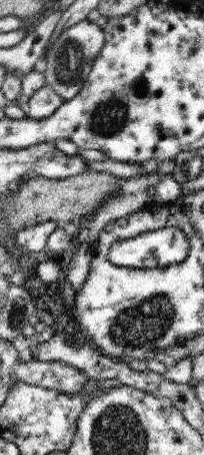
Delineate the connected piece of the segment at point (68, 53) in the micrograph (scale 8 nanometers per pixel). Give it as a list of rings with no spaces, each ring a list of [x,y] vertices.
[[[87,19],[63,30],[49,50],[44,71],[46,84],[51,86],[65,101],[72,100],[88,80],[92,64],[98,58],[104,44],[104,31],[101,31],[96,23],[89,23]]]

